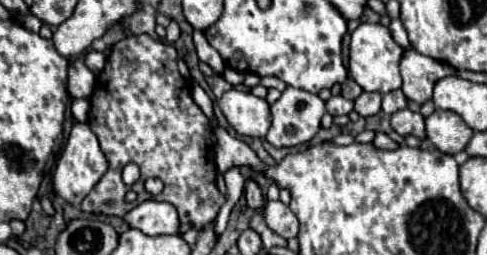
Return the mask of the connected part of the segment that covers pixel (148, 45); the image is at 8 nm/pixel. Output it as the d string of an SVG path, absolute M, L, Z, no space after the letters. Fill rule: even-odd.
M131 35L125 41L117 43L105 63L105 69L97 75L97 85L91 97L91 111L89 111L89 125L93 133L97 135L107 159L109 159L109 171L105 177L93 187L93 191L83 199L81 211L93 213L93 215L117 215L129 212L137 205L151 199L153 195L145 191L145 179L159 177L163 181L163 191L155 195L155 201L171 203L177 209L179 221L183 225L191 225L195 229L209 227L221 205L225 205L225 195L215 185L215 151L211 143L211 127L203 111L197 107L197 103L191 99L191 87L189 83L179 75L177 71L177 51L171 45L163 45L149 35ZM127 163L137 163L141 169L141 179L133 185L133 191L137 193L137 200L127 203L123 199L123 193L127 193L131 187L123 185L121 181L121 169Z

